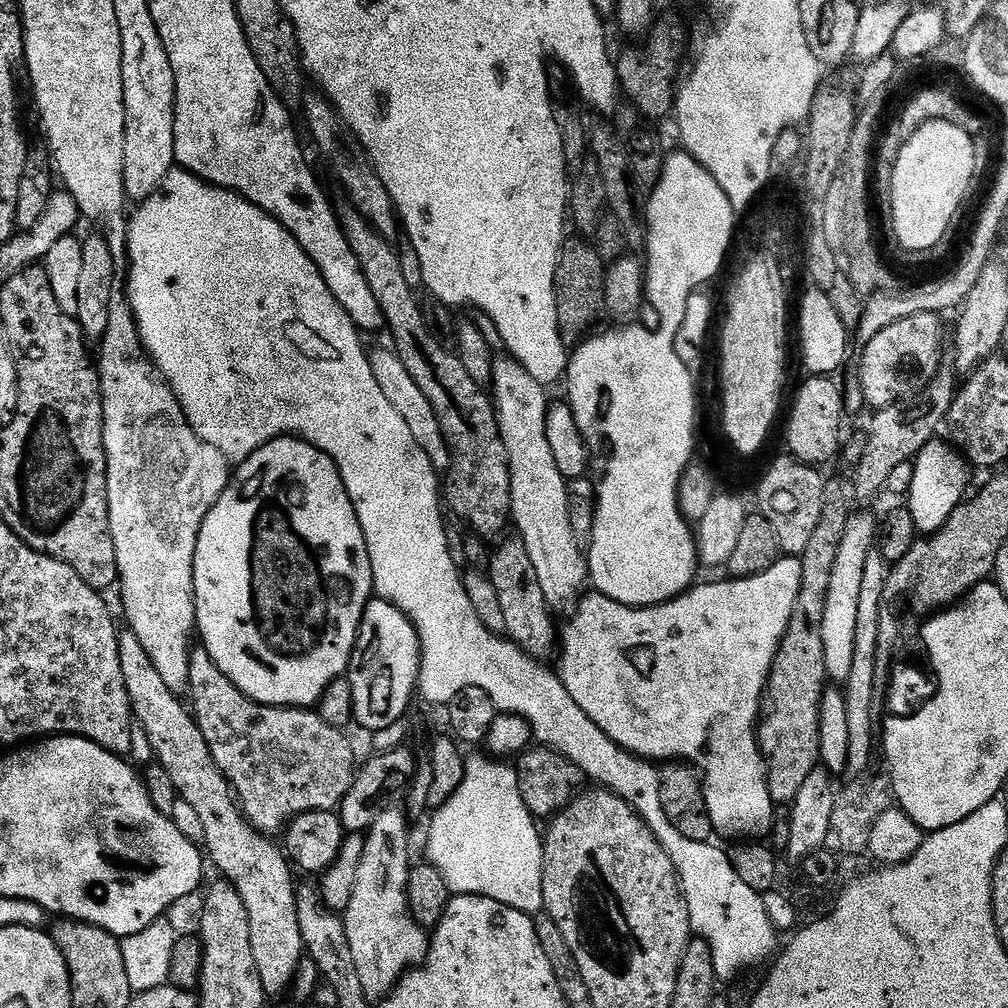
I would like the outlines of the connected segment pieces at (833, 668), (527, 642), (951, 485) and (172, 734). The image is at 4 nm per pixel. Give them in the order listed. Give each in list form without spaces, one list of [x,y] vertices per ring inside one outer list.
[[[853,511],[846,522],[846,534],[842,534],[842,546],[838,558],[834,558],[834,575],[830,577],[830,594],[826,594],[826,615],[822,618],[822,646],[826,650],[826,670],[829,681],[840,686],[852,677],[854,670],[854,634],[858,631],[858,601],[862,591],[862,574],[866,570],[866,558],[878,544],[878,520],[868,512]]]
[[[519,538],[508,540],[500,549],[491,553],[489,568],[486,573],[498,593],[498,602],[502,606],[502,615],[506,621],[506,636],[512,643],[524,651],[527,656],[541,662],[555,657],[558,652],[558,624],[552,621],[553,609],[546,602],[546,594],[542,594],[542,586],[538,583],[538,573],[530,562],[530,553]]]
[[[937,438],[931,440],[917,454],[914,461],[914,482],[906,497],[906,507],[916,523],[920,534],[931,534],[942,527],[961,504],[962,492],[970,483],[970,465],[951,443]]]
[[[131,630],[120,632],[120,657],[122,678],[126,678],[126,690],[132,703],[135,723],[145,730],[153,747],[155,763],[170,774],[176,787],[177,797],[190,802],[190,807],[200,816],[204,831],[203,851],[217,868],[219,875],[238,890],[246,906],[246,918],[250,918],[250,946],[254,950],[254,966],[258,966],[258,978],[262,978],[265,997],[280,996],[292,987],[292,979],[298,970],[298,962],[305,959],[304,939],[298,926],[297,881],[292,881],[293,865],[285,849],[275,839],[258,831],[240,811],[239,803],[228,780],[218,770],[198,730],[196,718],[186,709],[177,693],[162,682],[162,674],[154,670],[150,654],[146,654],[142,642]]]

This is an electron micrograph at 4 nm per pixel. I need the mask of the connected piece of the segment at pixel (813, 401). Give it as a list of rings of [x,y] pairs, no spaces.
[[[815,374],[807,377],[809,380],[796,392],[796,401],[792,404],[792,413],[788,416],[788,448],[795,459],[801,460],[803,464],[821,466],[827,460],[832,460],[836,456],[836,451],[840,448],[840,427],[846,420],[844,408],[844,394],[841,385],[835,384],[835,379],[828,376],[817,376]]]

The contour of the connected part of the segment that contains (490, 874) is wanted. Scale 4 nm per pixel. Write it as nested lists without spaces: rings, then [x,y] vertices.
[[[469,755],[465,759],[462,786],[458,786],[458,790],[444,805],[435,809],[433,816],[436,817],[428,828],[427,859],[442,874],[442,878],[446,878],[448,889],[453,895],[493,898],[512,909],[534,916],[544,907],[542,832],[536,829],[537,817],[533,816],[522,798],[515,767],[511,763],[484,756]]]

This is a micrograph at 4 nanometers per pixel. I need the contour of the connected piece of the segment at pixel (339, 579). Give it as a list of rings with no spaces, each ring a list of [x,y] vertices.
[[[279,436],[278,439],[271,440],[269,444],[263,444],[257,452],[250,454],[250,458],[246,458],[243,464],[235,469],[226,490],[218,498],[218,502],[212,507],[210,514],[206,514],[206,518],[202,522],[202,530],[198,534],[198,546],[194,554],[194,594],[196,596],[196,632],[199,639],[200,636],[204,639],[201,640],[202,647],[208,651],[210,658],[218,666],[218,670],[222,670],[222,674],[226,674],[226,678],[230,678],[230,682],[234,682],[234,686],[238,686],[238,690],[242,690],[242,694],[246,694],[252,700],[257,700],[259,704],[273,704],[276,708],[311,709],[313,706],[319,705],[326,686],[330,686],[330,682],[341,679],[347,673],[348,663],[352,660],[352,652],[356,649],[356,639],[360,637],[360,623],[364,620],[364,611],[368,601],[374,596],[372,563],[370,562],[370,550],[366,546],[366,534],[362,534],[362,522],[358,522],[358,514],[354,510],[354,506],[350,502],[350,494],[342,482],[342,474],[336,463],[321,448],[316,448],[310,442],[300,440],[297,436]]]

